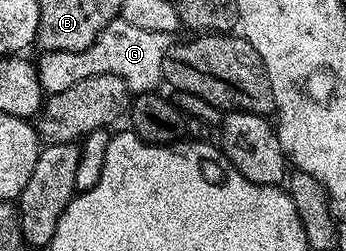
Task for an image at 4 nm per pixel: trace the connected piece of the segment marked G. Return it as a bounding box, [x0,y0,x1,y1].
[37,17,173,95]

